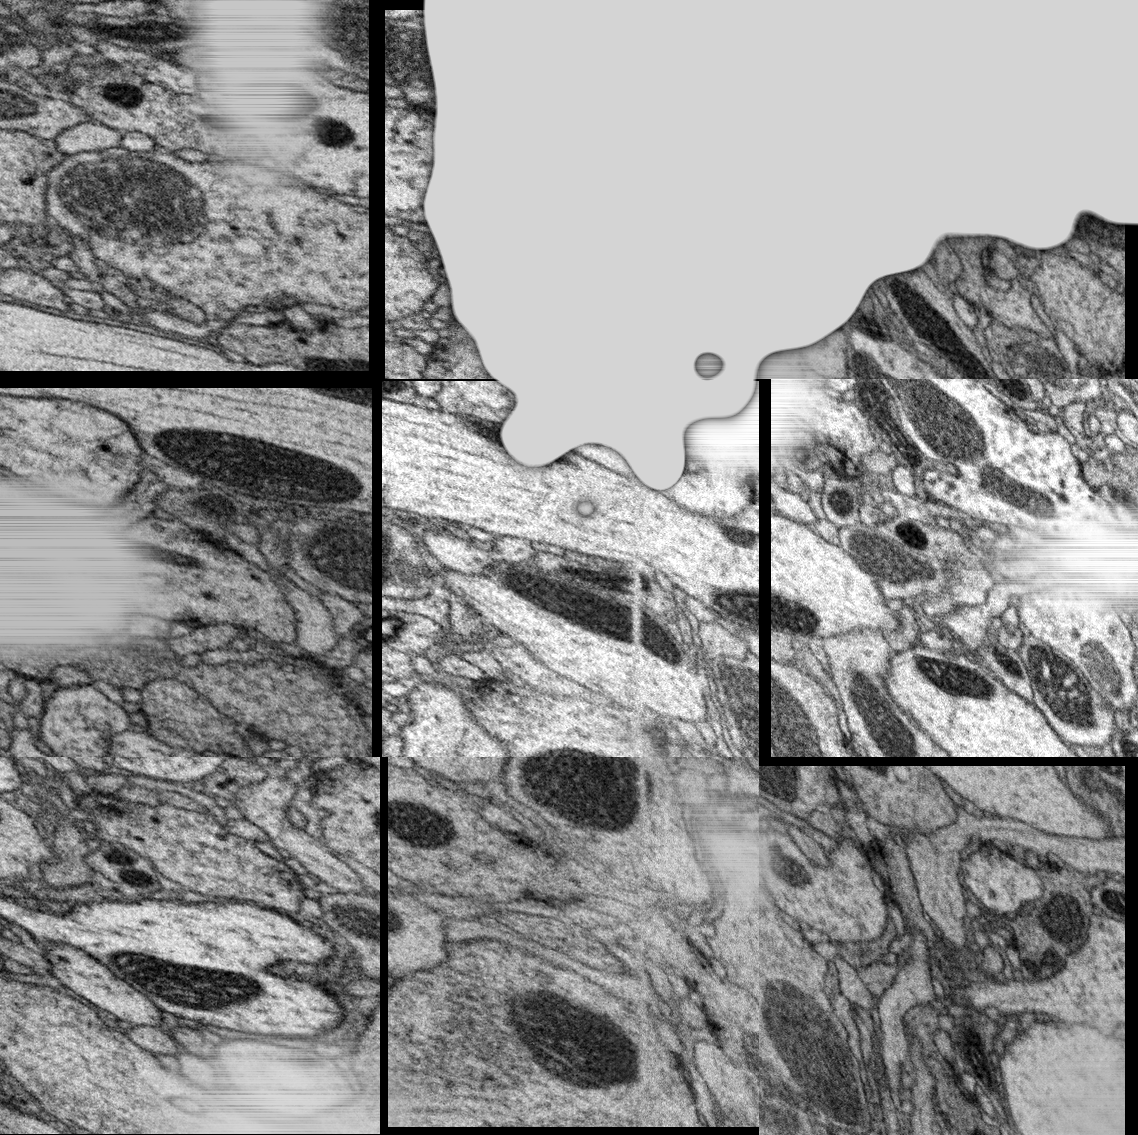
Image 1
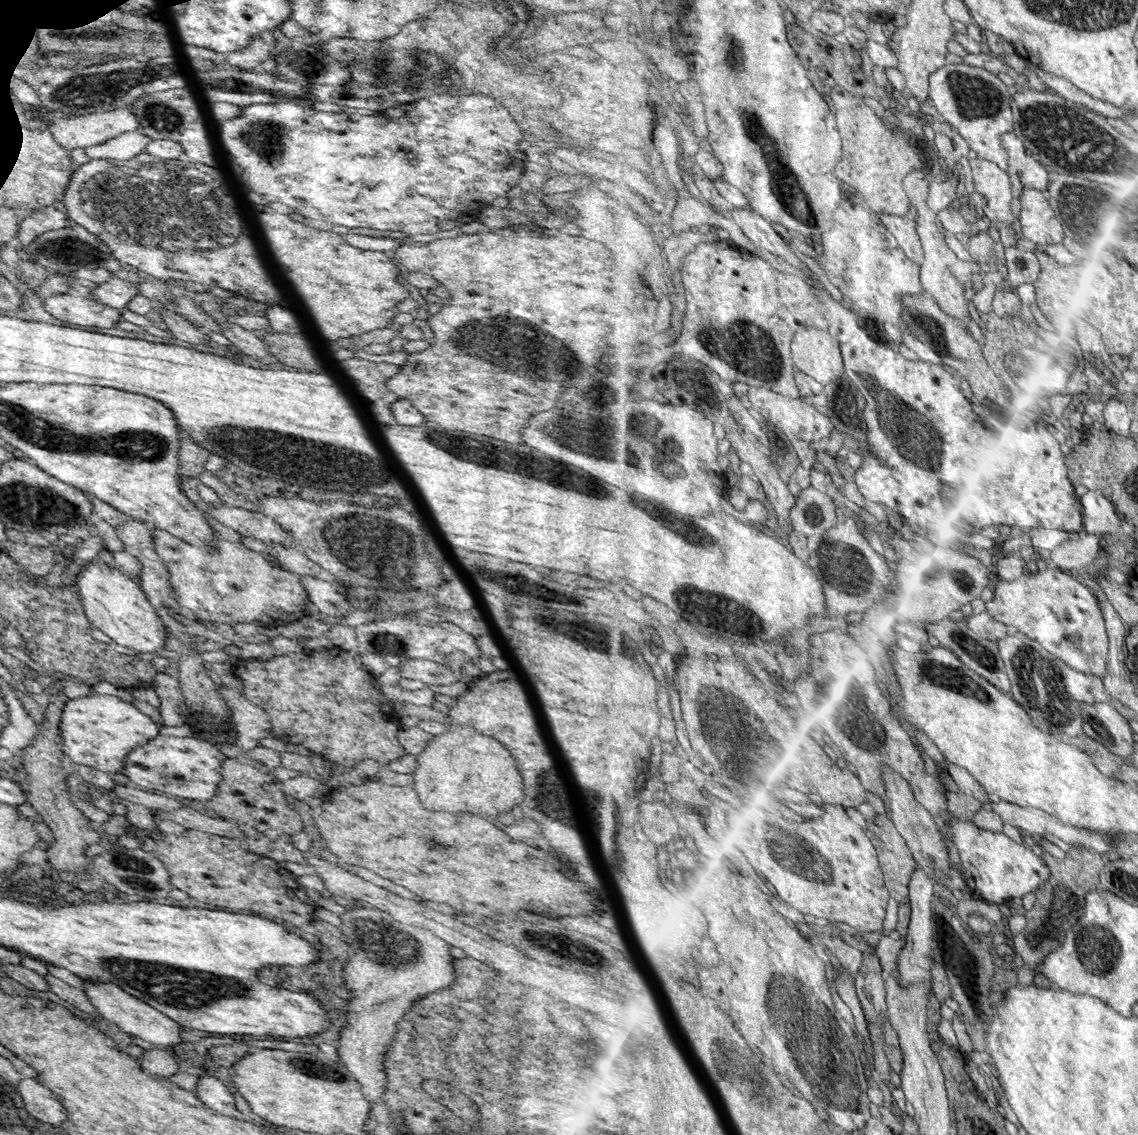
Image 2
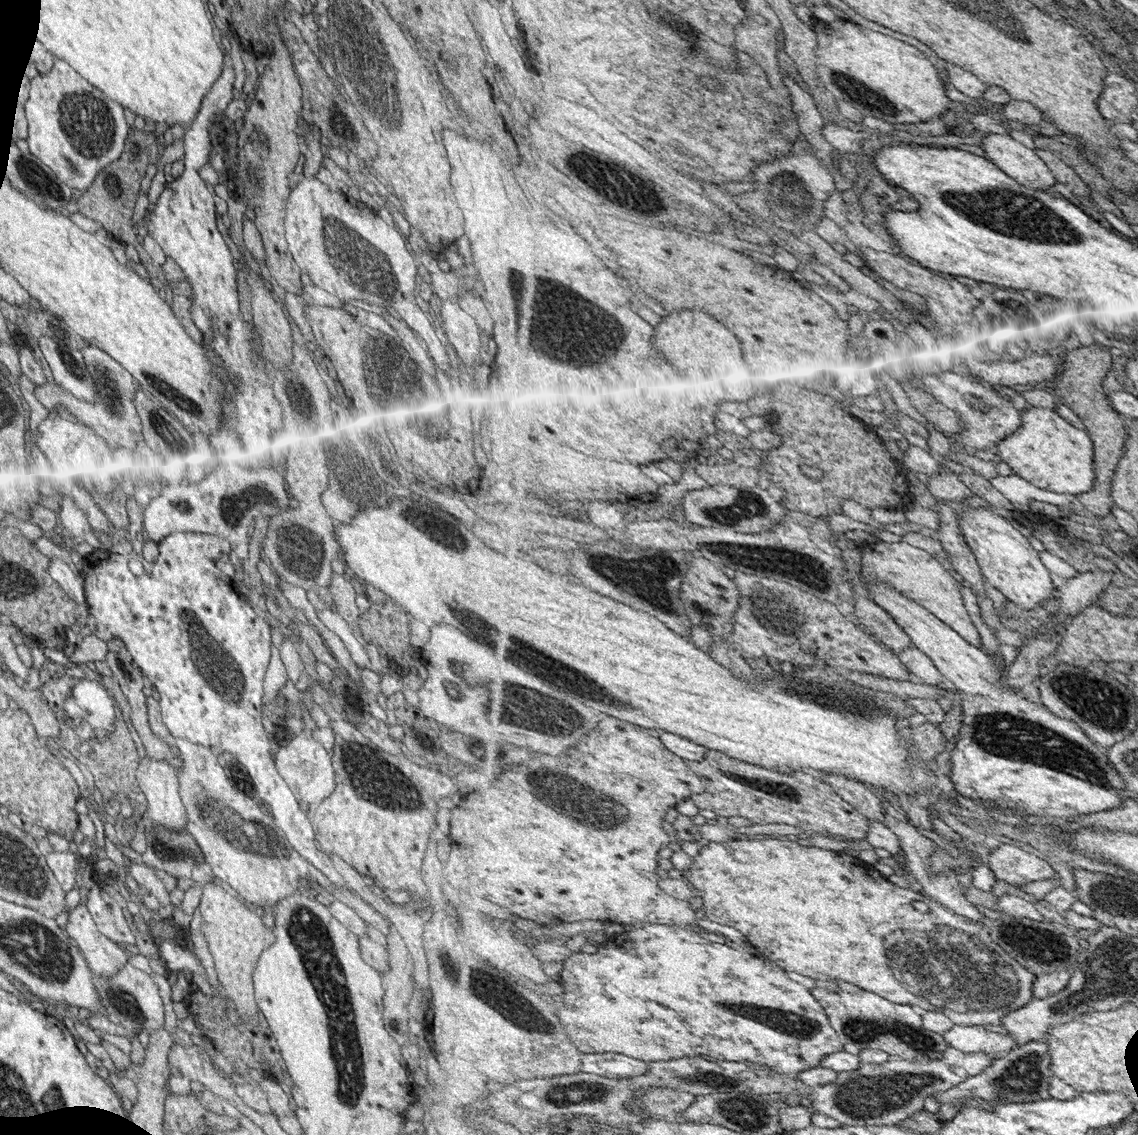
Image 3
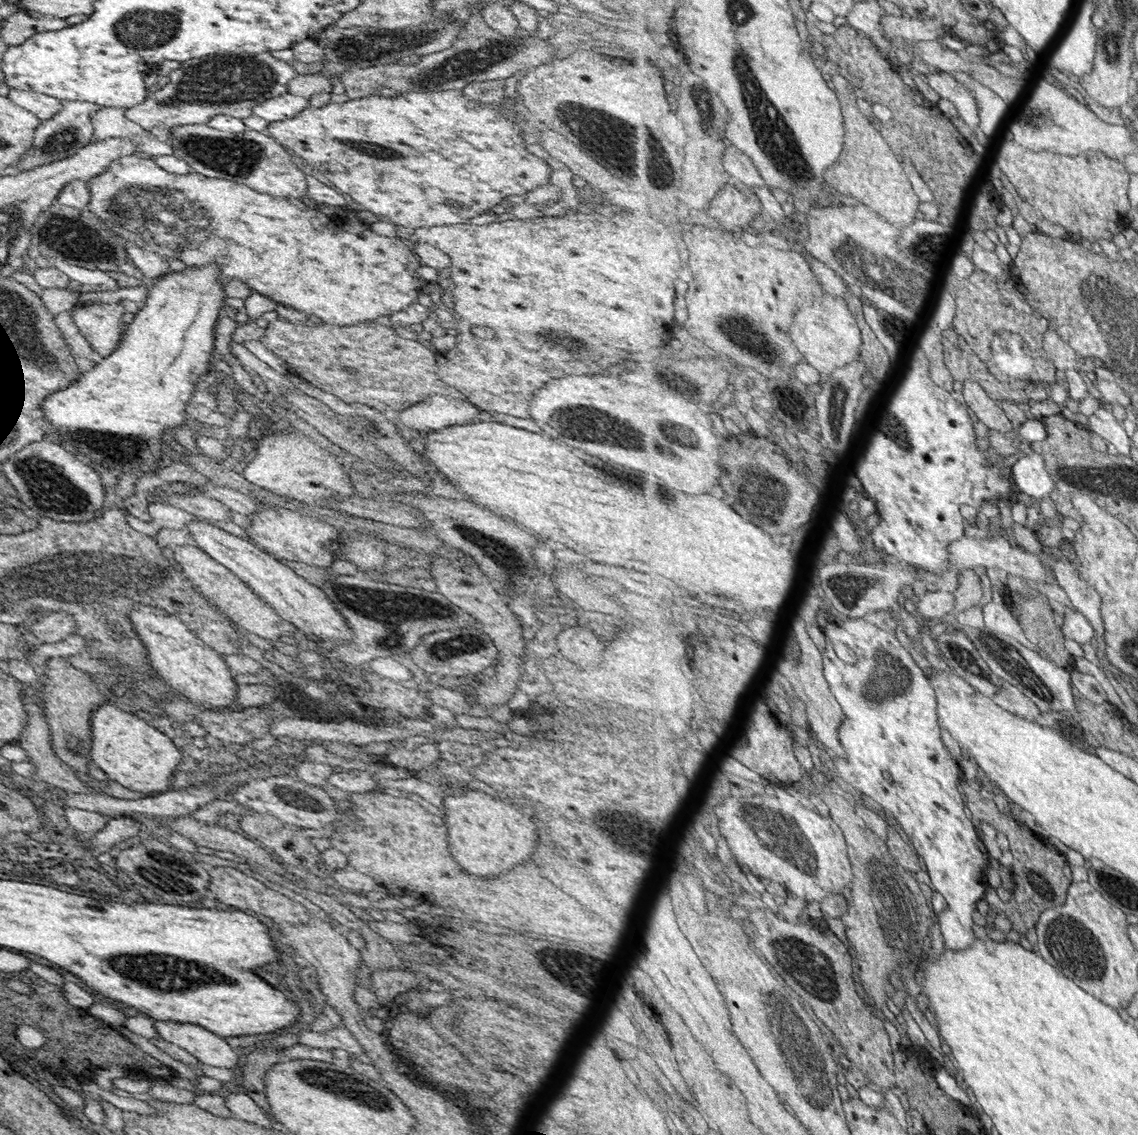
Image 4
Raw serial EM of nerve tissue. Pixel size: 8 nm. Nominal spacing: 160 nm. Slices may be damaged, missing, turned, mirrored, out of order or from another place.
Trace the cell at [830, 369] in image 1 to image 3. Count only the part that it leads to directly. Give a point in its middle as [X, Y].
[306, 767]

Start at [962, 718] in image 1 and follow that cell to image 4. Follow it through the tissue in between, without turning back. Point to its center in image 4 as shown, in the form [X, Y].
[1078, 798]

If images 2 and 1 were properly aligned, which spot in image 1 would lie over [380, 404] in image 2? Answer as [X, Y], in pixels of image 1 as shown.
[411, 385]

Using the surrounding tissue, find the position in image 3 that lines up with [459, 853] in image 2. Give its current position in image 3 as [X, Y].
[715, 299]

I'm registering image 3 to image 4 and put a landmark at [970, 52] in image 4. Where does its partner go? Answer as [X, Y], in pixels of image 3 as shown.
[135, 1043]

